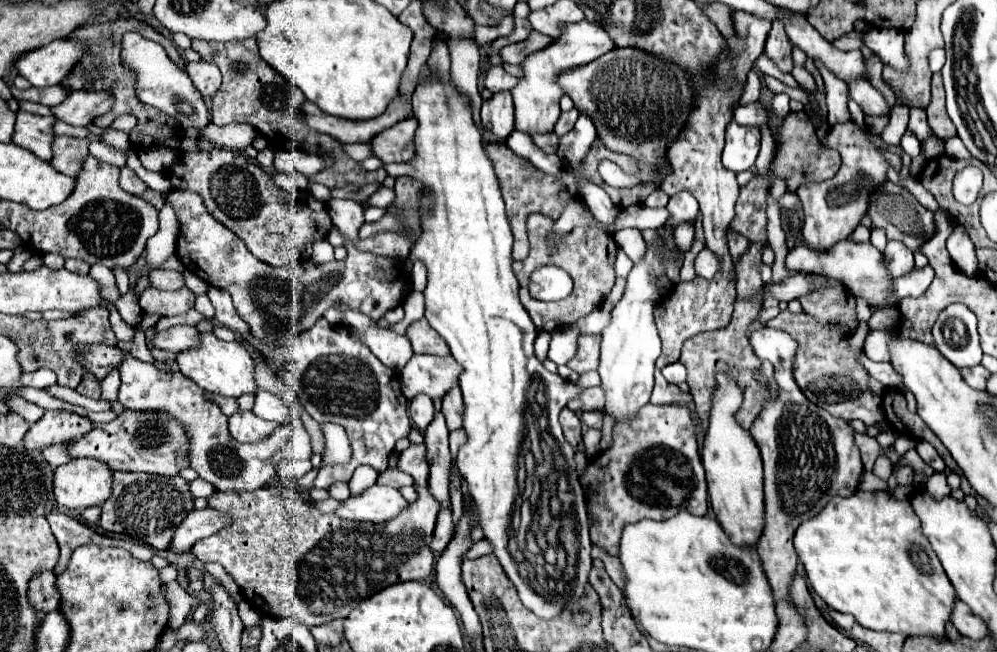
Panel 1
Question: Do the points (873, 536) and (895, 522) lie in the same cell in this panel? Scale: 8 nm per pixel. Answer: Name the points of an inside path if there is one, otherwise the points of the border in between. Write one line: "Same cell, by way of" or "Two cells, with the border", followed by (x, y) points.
Same cell, by way of (884, 530)

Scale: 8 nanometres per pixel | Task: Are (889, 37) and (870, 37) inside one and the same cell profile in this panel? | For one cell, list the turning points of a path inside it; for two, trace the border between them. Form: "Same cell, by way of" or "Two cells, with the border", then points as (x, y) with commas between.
Same cell, by way of (879, 39)

